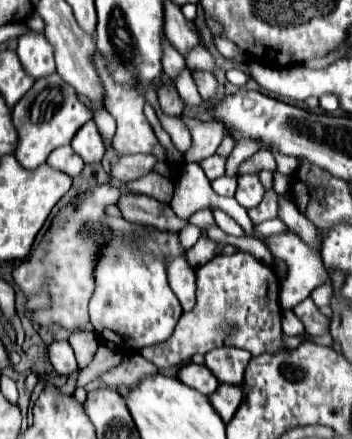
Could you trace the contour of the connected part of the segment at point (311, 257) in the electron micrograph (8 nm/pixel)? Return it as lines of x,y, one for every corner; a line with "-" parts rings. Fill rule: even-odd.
279,234
267,240
267,248
283,258
289,266
287,278
283,280
279,293
279,303
283,310
291,310
303,298
311,294
313,288
325,282
325,268
321,254
309,248
297,234

